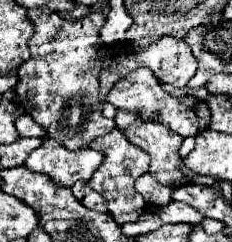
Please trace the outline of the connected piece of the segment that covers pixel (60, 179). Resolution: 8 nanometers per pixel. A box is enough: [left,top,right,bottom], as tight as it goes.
[25,137,103,187]

